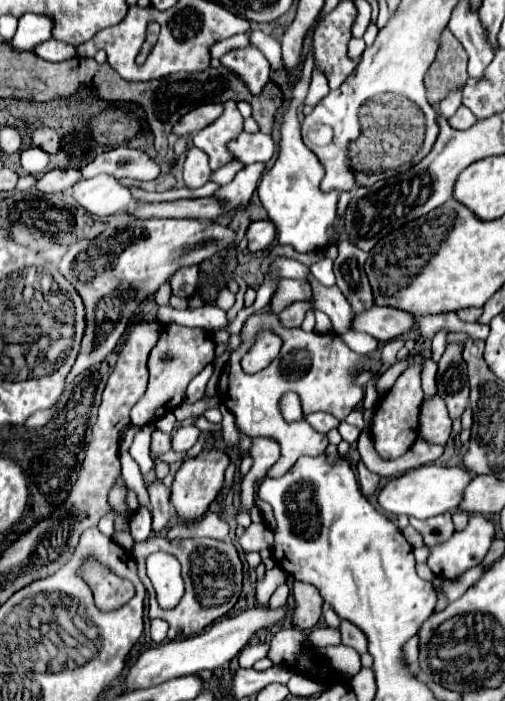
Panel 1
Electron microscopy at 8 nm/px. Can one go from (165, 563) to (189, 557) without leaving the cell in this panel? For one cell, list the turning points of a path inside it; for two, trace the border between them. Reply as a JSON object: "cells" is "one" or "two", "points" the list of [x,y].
{"cells":"two","points":[[148,557],[155,552],[166,552],[174,555],[180,561],[185,585],[185,593],[181,600]]}

